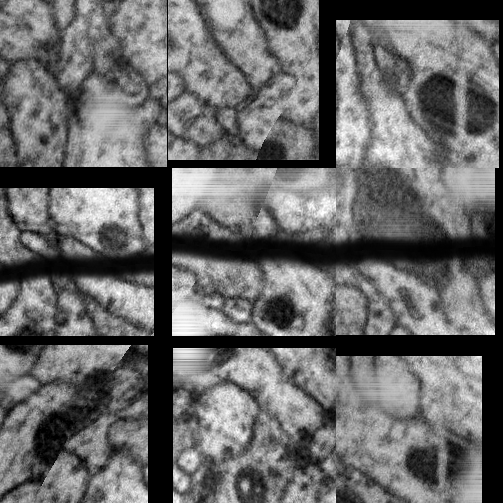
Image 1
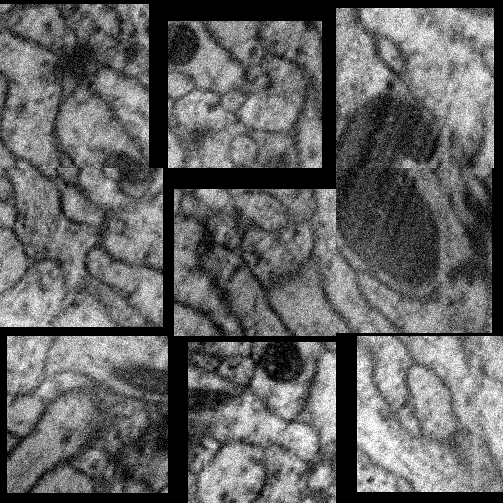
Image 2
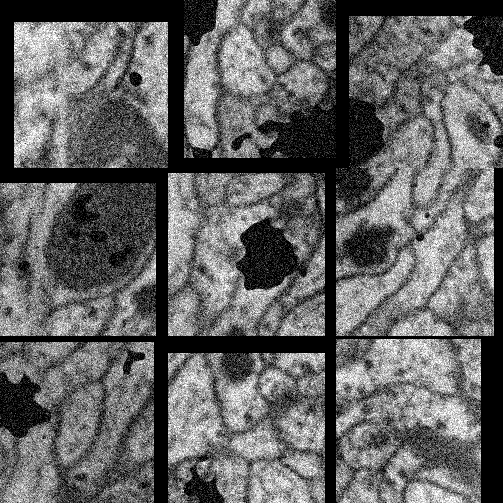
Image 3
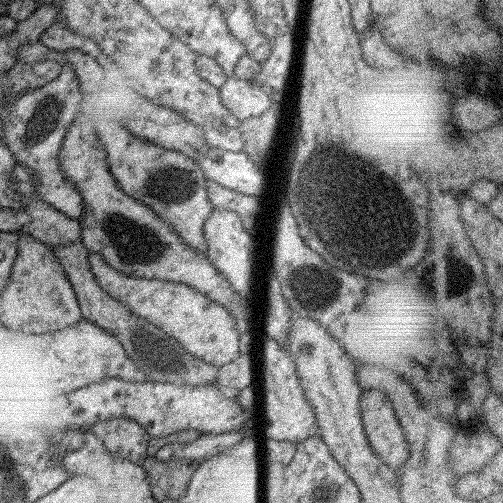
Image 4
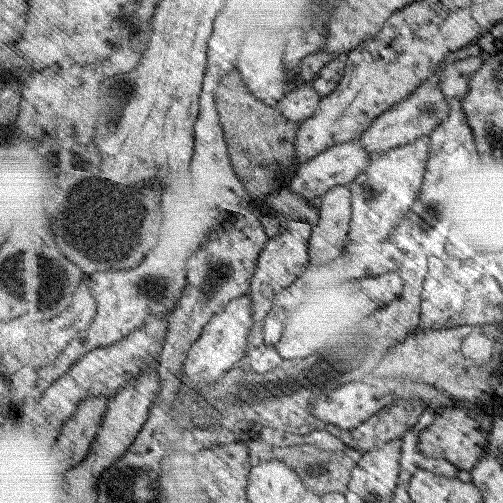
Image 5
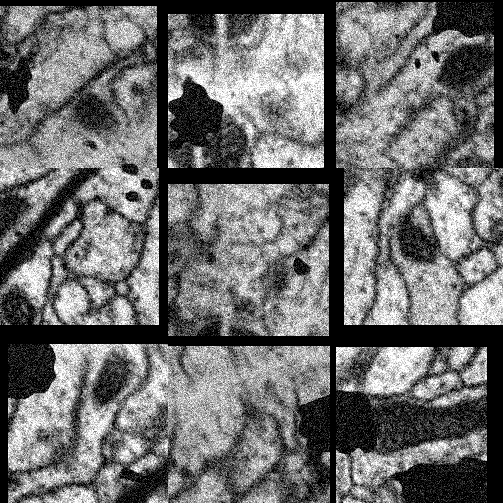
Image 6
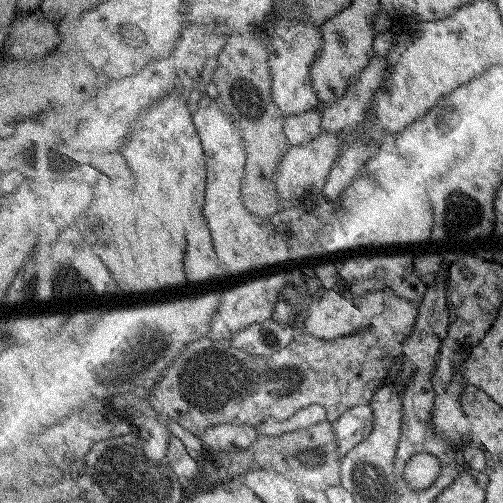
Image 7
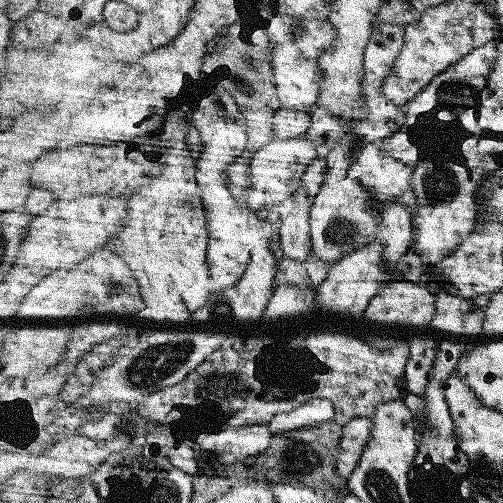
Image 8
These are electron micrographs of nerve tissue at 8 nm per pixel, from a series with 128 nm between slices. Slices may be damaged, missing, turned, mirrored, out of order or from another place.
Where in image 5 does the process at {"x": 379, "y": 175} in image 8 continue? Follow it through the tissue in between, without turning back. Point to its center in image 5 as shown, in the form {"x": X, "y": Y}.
{"x": 340, "y": 164}

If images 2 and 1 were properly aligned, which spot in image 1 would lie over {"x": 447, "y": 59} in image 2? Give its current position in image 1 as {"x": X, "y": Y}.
{"x": 461, "y": 73}

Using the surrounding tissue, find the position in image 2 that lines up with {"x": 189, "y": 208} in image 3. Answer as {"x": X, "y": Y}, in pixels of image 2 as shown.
{"x": 308, "y": 224}

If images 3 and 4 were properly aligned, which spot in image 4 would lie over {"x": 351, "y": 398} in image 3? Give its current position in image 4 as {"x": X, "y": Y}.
{"x": 148, "y": 396}

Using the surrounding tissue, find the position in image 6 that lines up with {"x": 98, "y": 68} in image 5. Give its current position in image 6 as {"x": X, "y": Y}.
{"x": 257, "y": 246}

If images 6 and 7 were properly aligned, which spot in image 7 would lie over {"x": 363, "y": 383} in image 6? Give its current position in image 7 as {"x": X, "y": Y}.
{"x": 189, "y": 331}

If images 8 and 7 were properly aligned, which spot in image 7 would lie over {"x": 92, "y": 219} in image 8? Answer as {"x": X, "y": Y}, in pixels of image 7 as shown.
{"x": 72, "y": 199}

